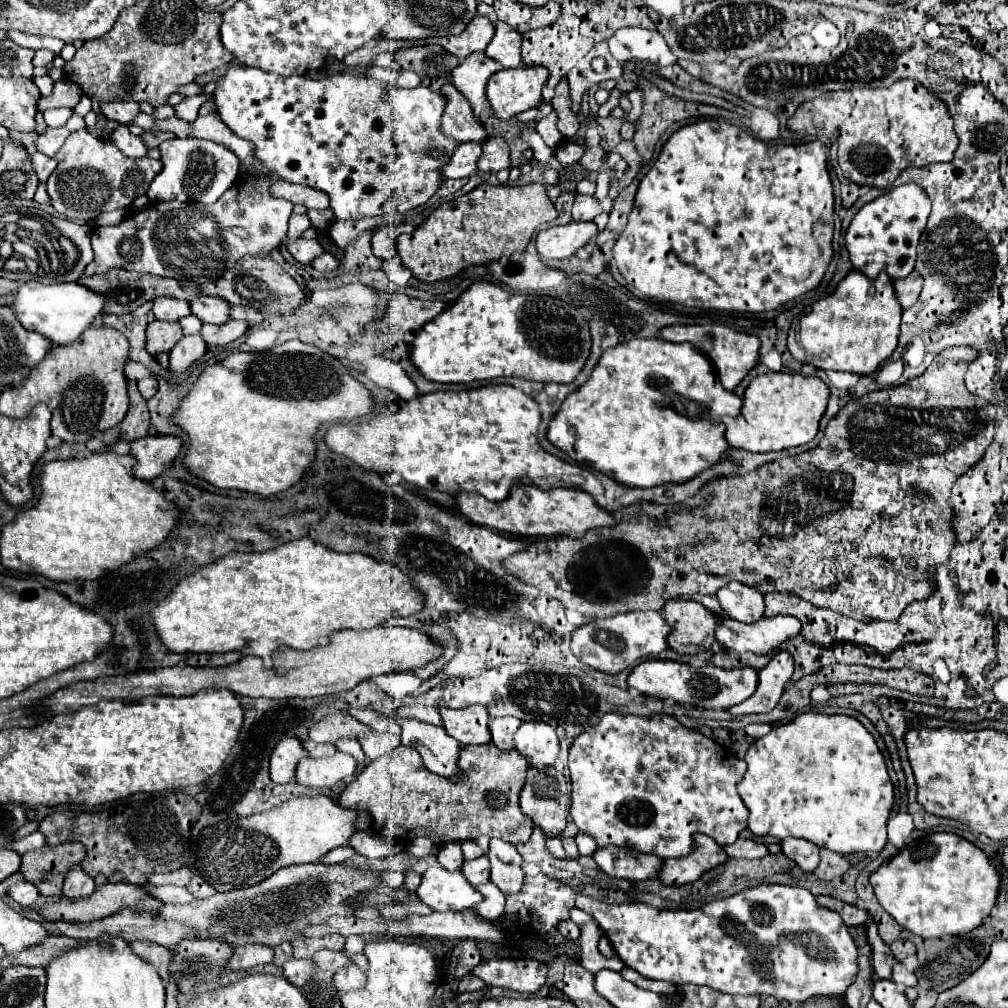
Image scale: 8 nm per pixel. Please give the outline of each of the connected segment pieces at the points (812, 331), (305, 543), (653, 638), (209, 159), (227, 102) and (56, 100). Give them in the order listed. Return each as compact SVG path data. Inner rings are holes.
M853 269L837 285L835 293L819 299L811 313L801 317L799 329L791 327L787 345L791 355L801 363L811 363L825 371L833 369L869 375L875 373L879 365L887 361L895 351L901 313L903 309L895 297L893 283L887 273L879 273L879 277L871 281Z
M309 537L291 541L291 543L283 543L271 551L265 553L231 553L211 565L205 565L201 569L197 569L193 575L185 577L183 581L179 581L179 585L169 593L169 597L165 601L161 601L155 609L153 609L153 623L155 629L161 637L161 641L165 643L165 647L173 653L227 653L227 651L239 651L241 655L259 655L259 657L271 657L271 653L281 647L295 647L295 649L311 649L311 647L319 647L325 645L331 637L331 633L341 631L341 629L371 629L377 627L381 623L385 623L391 617L409 617L417 611L423 609L427 601L427 595L419 589L417 581L407 577L401 569L397 569L397 565L387 565L387 563L379 563L373 557L367 557L363 553L335 553L333 549L327 549L325 545L319 545L315 541L311 541Z
M629 611L607 619L595 619L579 627L573 633L571 649L573 649L573 655L581 663L589 665L591 669L597 669L603 673L621 673L621 669L633 665L637 659L651 657L665 651L669 647L667 637L671 631L673 629L657 611Z
M171 139L159 145L161 151L161 163L163 169L161 173L153 179L146 195L152 203L163 201L187 201L187 203L201 203L201 205L211 205L215 203L231 185L235 185L239 177L239 159L235 157L233 151L229 151L225 145L215 143L215 141L201 141L201 139Z
M243 65L229 67L221 77L217 77L217 81L215 103L219 107L221 121L235 135L253 141L257 147L257 159L285 181L325 191L331 199L335 217L343 221L375 217L381 213L407 213L409 209L427 203L443 183L439 167L449 163L455 147L459 145L439 129L445 105L443 95L427 87L395 91L391 85L353 71L333 73L315 81L301 75L281 77ZM429 147L443 149L447 159L429 157Z
M57 81L53 87L51 97L41 97L39 99L39 111L55 109L55 107L75 107L81 99L81 89L73 81Z

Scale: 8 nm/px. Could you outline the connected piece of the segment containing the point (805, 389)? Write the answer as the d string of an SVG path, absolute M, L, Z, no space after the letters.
M789 371L759 375L745 391L741 415L727 417L727 443L733 449L745 449L751 453L783 451L805 445L817 435L827 401L829 387L815 375L805 377Z

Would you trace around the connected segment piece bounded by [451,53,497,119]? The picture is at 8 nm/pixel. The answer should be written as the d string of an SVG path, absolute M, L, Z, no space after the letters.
M471 53L457 69L451 73L451 83L467 97L477 119L483 119L491 109L485 87L489 77L497 71L497 63L491 61L485 53Z

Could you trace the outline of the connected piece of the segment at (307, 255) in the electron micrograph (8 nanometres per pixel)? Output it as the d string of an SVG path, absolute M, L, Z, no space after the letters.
M297 239L287 243L287 251L291 253L291 257L303 265L309 265L319 253L323 253L323 247L319 245L319 241L313 239Z

